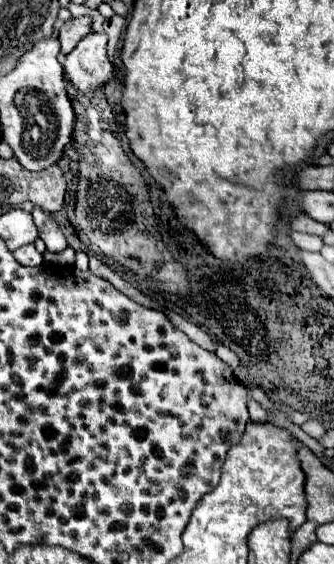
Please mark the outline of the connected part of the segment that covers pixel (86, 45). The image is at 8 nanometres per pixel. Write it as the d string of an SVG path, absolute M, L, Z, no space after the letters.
M87 34L63 60L65 78L77 90L97 90L113 76L113 64L107 58L107 34Z

